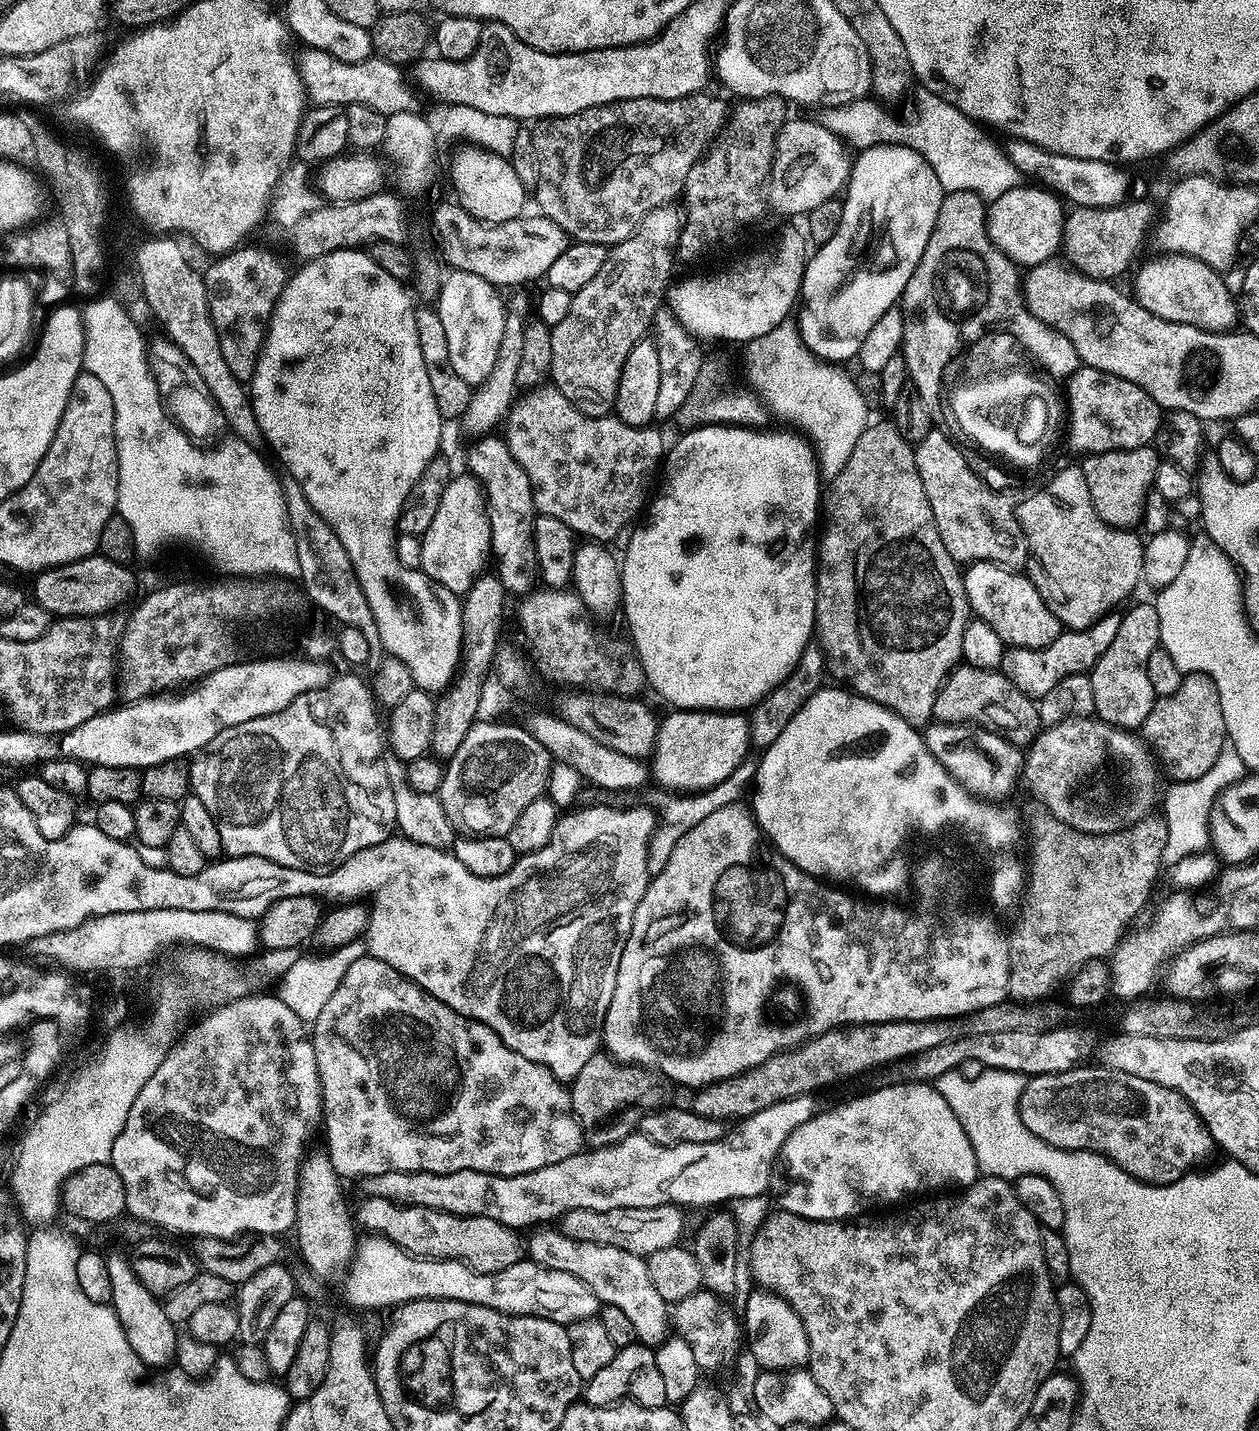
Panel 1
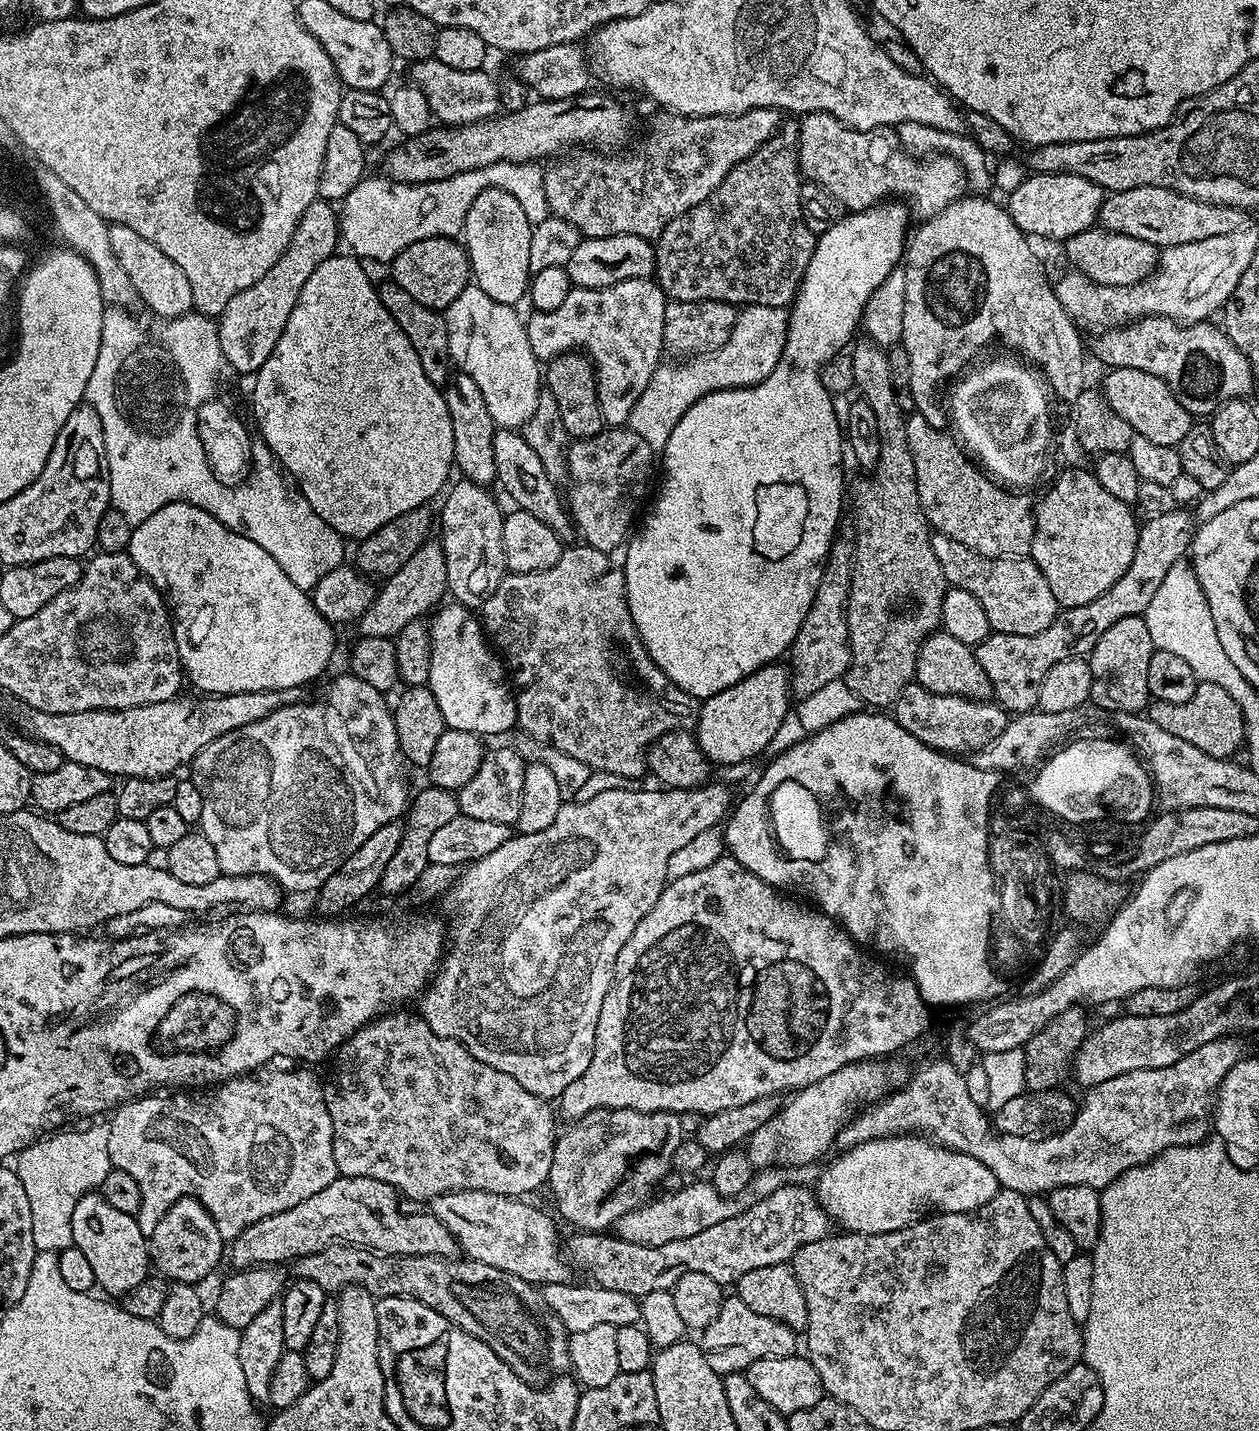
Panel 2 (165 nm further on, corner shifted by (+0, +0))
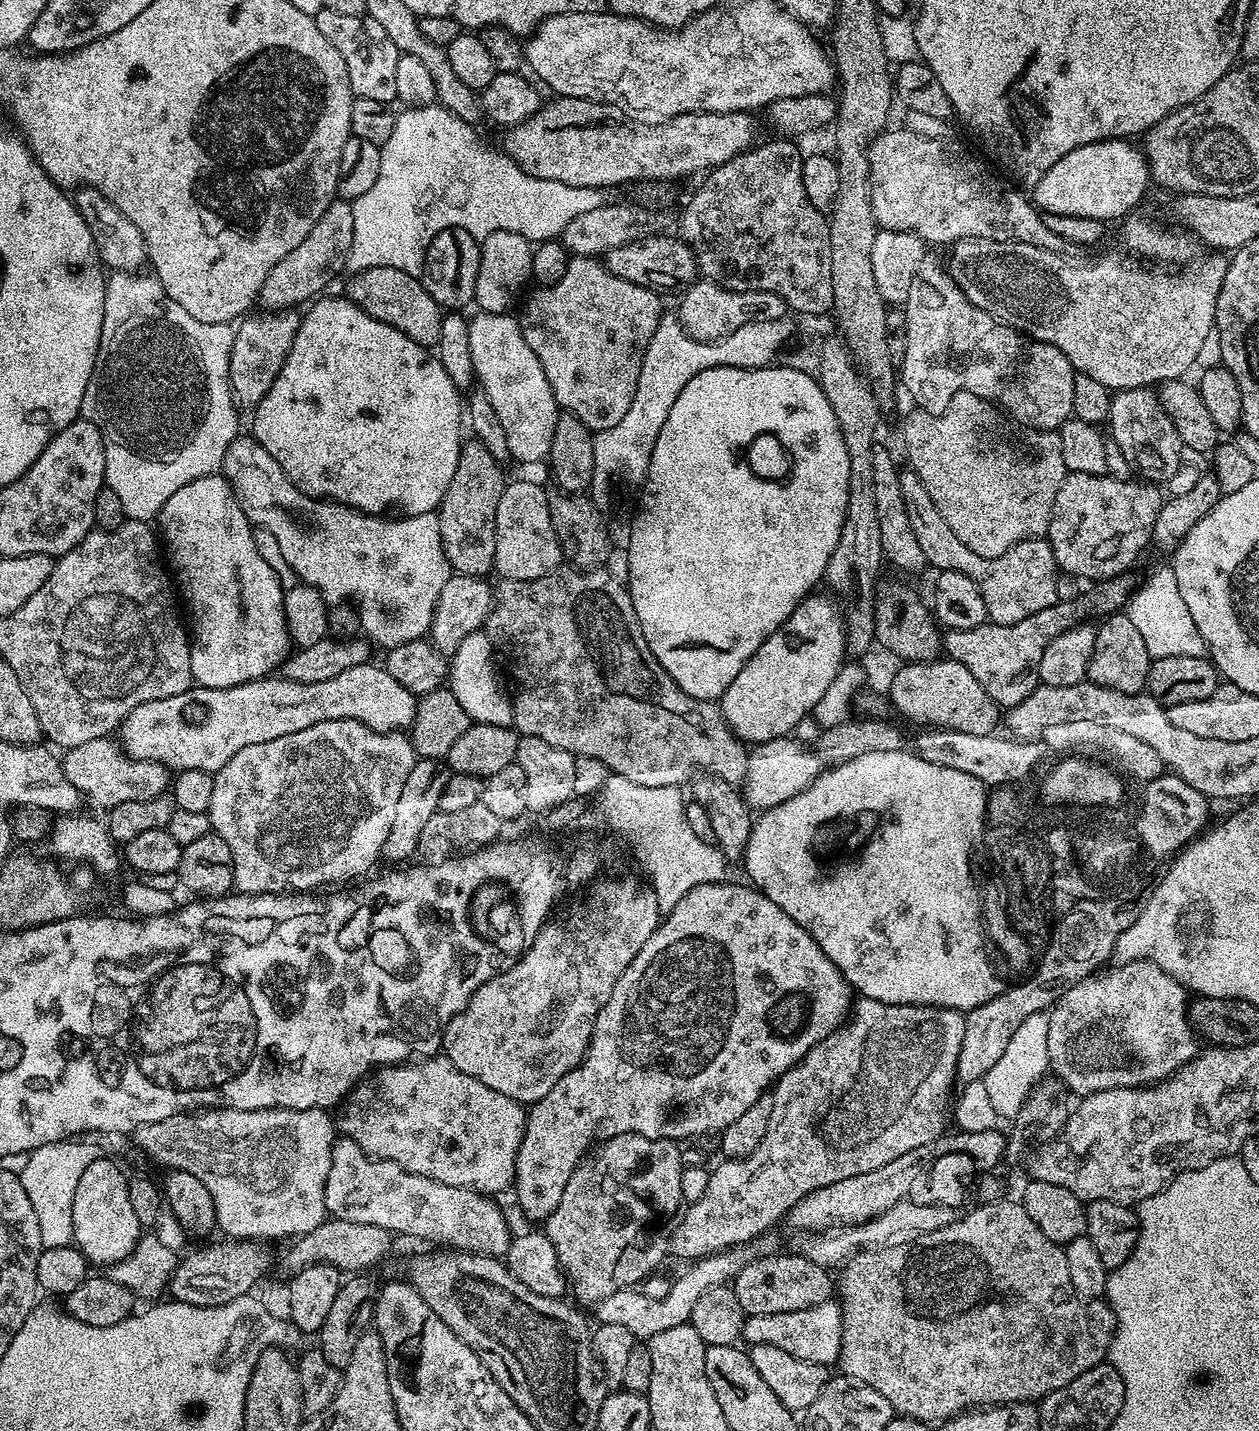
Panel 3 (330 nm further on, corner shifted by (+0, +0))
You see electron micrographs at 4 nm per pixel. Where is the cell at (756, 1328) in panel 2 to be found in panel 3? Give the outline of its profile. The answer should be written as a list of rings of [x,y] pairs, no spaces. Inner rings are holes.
[[[835,1299],[810,1306],[806,1310],[790,1310],[786,1314],[754,1314],[744,1321],[742,1340],[745,1345],[765,1344],[779,1346],[786,1354],[802,1358],[802,1362],[814,1362],[832,1366],[839,1361],[844,1323],[839,1303]]]

